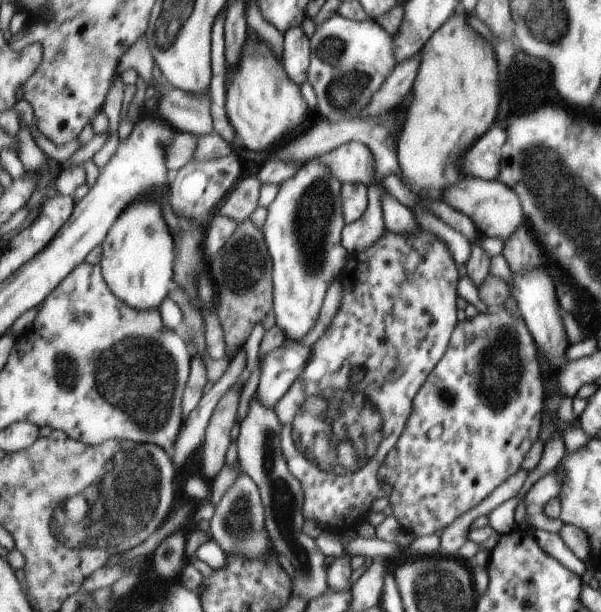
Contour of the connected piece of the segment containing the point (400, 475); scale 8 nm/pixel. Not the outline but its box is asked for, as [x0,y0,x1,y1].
[381,307,542,537]

